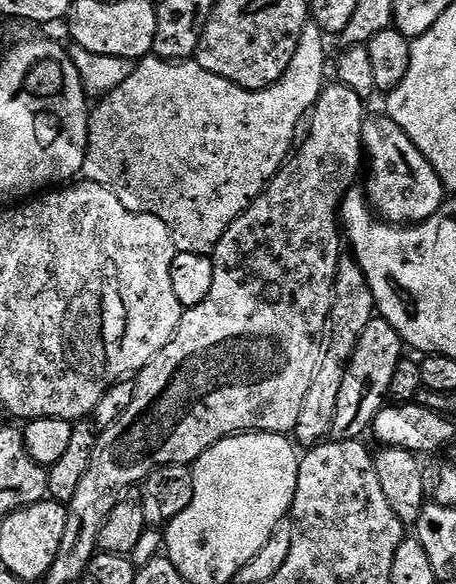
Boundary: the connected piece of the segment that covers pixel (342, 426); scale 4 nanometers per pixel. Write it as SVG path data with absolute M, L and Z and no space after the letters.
M375 317L368 329L364 329L354 356L347 364L344 385L340 387L340 401L336 405L332 432L334 439L361 440L362 434L365 431L367 434L373 428L376 413L380 413L387 406L392 379L403 358L404 340L396 333L396 329L392 329L392 325L388 325L386 319Z

